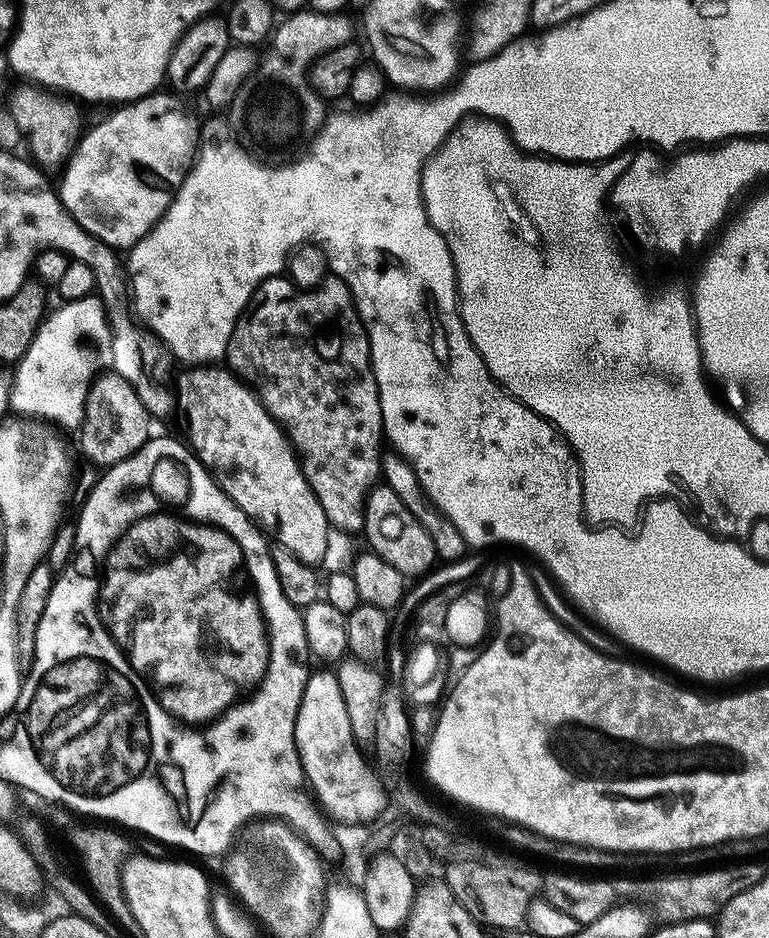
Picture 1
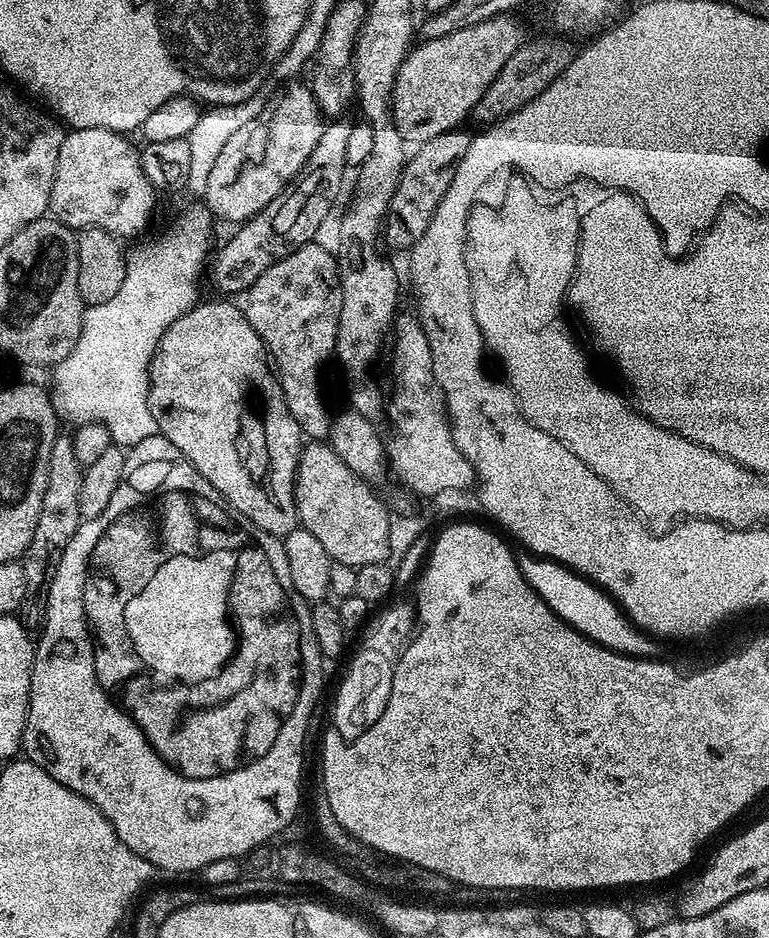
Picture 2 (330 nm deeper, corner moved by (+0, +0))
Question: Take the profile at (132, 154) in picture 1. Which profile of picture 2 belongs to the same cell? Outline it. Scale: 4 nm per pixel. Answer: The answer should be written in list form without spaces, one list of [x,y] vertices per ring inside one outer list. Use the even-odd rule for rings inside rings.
[[[77,128],[65,135],[48,207],[66,227],[101,228],[117,238],[136,236],[151,222],[156,199],[157,193],[142,170],[137,145],[127,135],[105,128]]]

